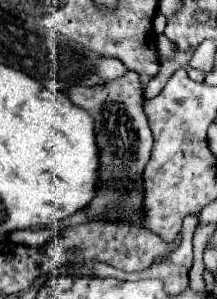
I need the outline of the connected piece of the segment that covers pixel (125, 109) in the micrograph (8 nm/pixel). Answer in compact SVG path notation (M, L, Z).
M127 72L121 78L105 82L101 88L73 86L65 94L73 98L73 104L87 110L95 120L95 140L99 148L99 178L97 194L83 212L87 220L109 220L109 222L129 222L143 226L145 220L145 188L143 170L151 156L153 136L147 126L147 116L143 112L143 84L135 72Z

